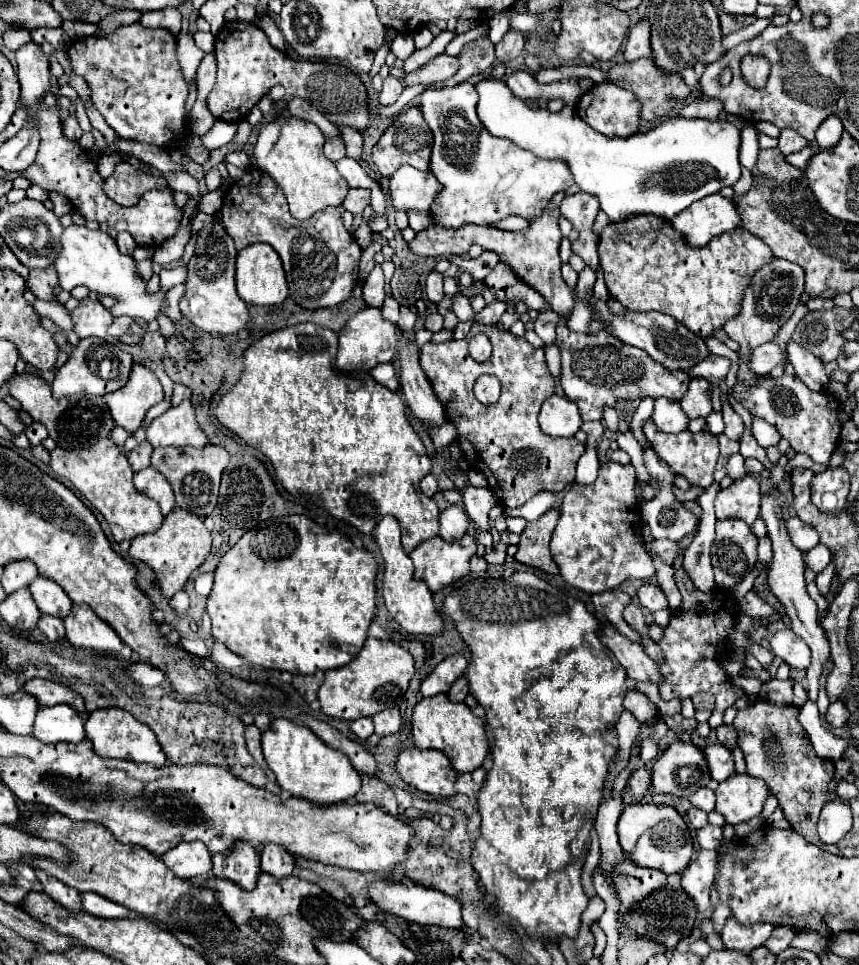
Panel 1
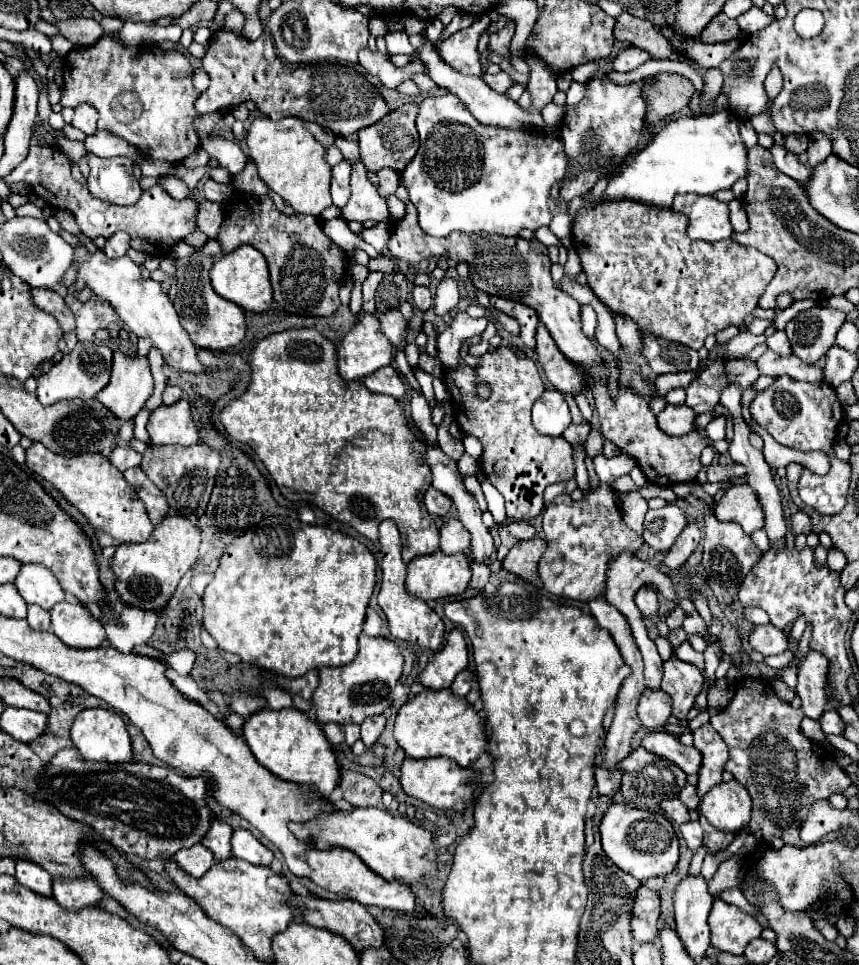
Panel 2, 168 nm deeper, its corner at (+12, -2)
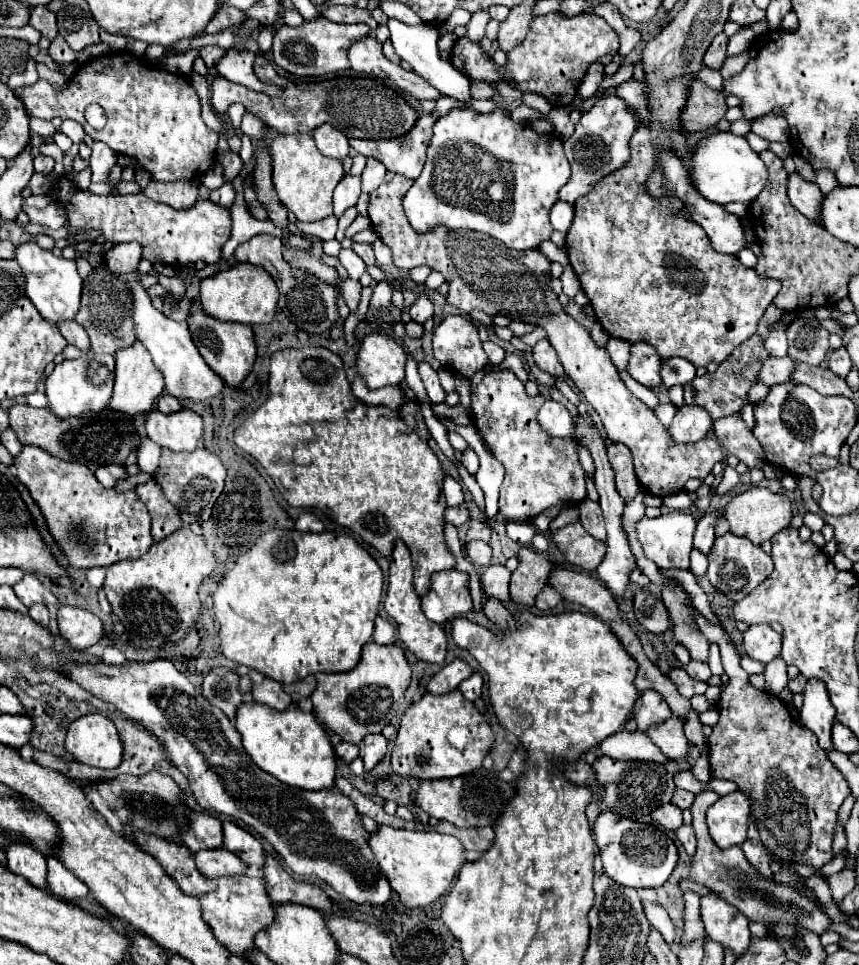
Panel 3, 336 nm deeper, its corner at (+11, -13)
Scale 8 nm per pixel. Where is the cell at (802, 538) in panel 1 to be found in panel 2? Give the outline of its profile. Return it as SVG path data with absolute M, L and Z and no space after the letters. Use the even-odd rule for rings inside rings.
M798 512L798 514L794 514L792 516L792 528L794 528L794 532L796 534L800 534L800 532L804 532L804 534L808 534L810 530L812 530L812 520L810 520L810 516L806 514L806 512Z

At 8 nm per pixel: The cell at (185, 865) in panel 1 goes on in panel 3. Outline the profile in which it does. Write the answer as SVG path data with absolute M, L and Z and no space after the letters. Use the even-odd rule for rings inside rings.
M225 849L199 851L193 855L193 859L199 873L205 879L217 879L221 875L239 875L245 871L245 865L241 863L241 859Z

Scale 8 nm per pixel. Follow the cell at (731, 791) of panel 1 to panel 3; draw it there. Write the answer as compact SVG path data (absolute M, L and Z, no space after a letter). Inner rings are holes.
M741 791L719 797L707 809L707 827L721 849L745 843L749 827L749 797Z

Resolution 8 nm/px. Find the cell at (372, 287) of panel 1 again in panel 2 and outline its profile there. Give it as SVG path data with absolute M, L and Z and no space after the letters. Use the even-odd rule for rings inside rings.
M370 272L366 282L364 282L364 304L362 304L362 312L374 312L374 294L376 294L376 288L380 284L380 280L384 278L382 272Z

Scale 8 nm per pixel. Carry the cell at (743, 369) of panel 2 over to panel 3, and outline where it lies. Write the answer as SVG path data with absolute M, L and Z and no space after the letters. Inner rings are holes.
M767 357L765 363L761 365L757 383L763 383L767 387L779 385L779 383L787 383L791 377L791 371L795 367L795 361L791 361L789 357L777 359L777 357Z

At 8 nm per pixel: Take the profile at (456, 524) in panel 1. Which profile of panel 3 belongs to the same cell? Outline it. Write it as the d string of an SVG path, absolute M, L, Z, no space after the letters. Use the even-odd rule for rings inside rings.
M469 541L465 543L465 557L479 567L491 565L491 547L483 541Z

